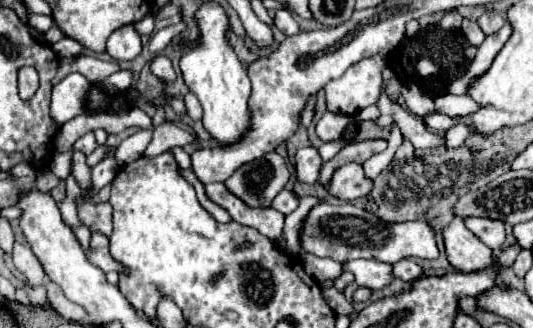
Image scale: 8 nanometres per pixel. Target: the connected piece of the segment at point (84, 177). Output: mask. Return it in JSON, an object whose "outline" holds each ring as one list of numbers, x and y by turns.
{"outline":[[74,150,74,154,72,154,72,160,74,160,74,170,72,170,72,174,74,174,76,182,80,184,82,193,84,193,90,186,90,168,86,166,84,158,86,158,86,156,84,156,82,152]]}

